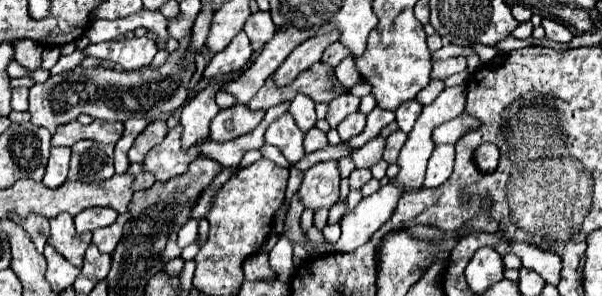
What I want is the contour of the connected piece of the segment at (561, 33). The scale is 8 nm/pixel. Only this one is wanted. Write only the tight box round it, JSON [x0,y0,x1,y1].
[542,18,572,44]

